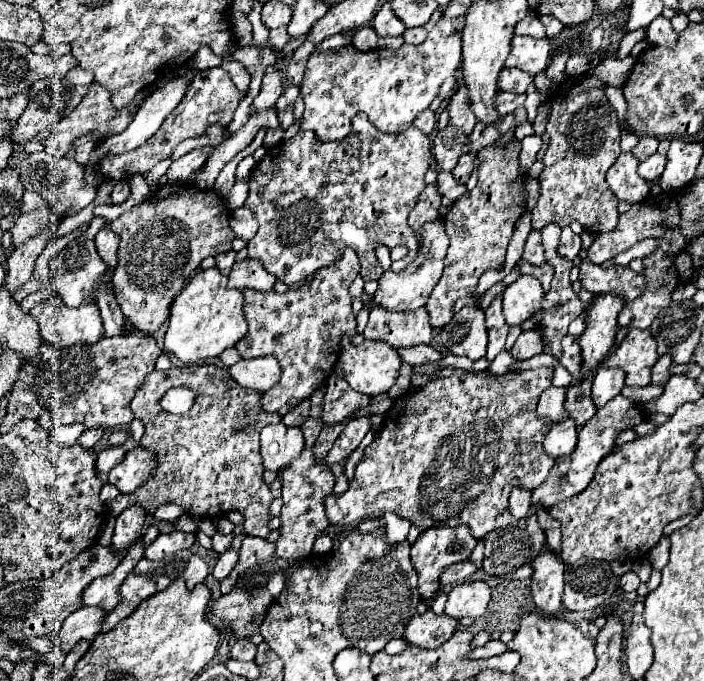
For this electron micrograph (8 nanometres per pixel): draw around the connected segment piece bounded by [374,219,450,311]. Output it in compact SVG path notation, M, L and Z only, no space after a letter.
M442 219L426 223L420 229L418 237L420 237L420 251L418 251L416 259L406 269L402 269L400 273L384 271L380 279L378 279L378 289L374 293L376 305L380 305L384 309L396 309L396 311L414 311L414 309L426 305L434 285L442 277L442 269L444 269L442 259L446 255L446 249L450 245L450 241L448 241L448 235L446 235Z

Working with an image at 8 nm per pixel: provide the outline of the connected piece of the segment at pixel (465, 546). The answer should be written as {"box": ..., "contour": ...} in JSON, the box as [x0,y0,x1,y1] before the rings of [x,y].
{"box":[412,525,478,601],"contour":[[[468,525],[430,527],[418,537],[418,541],[412,545],[412,563],[418,571],[418,591],[420,591],[422,599],[426,599],[426,601],[434,599],[434,591],[440,589],[440,581],[434,581],[434,579],[440,579],[440,575],[444,573],[446,567],[468,559],[470,553],[474,551],[476,543],[478,541],[472,537]]]}

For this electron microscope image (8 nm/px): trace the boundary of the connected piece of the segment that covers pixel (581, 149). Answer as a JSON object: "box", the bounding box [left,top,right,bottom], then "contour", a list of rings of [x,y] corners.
{"box":[532,77,620,233],"contour":[[[568,77],[562,87],[558,87],[558,97],[550,99],[550,143],[558,141],[560,145],[564,139],[564,147],[562,157],[556,157],[560,153],[554,153],[554,159],[548,161],[548,171],[542,171],[540,175],[542,195],[532,213],[534,229],[544,229],[548,223],[566,227],[572,221],[578,221],[590,233],[608,233],[618,225],[618,197],[608,187],[604,175],[620,155],[620,123],[604,89],[606,83],[596,77]]]}

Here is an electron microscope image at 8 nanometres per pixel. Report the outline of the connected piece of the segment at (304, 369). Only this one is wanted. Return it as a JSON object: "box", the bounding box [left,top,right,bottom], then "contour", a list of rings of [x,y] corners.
{"box":[236,247,359,413],"contour":[[[346,247],[338,261],[320,269],[312,281],[288,289],[286,295],[278,295],[274,290],[243,291],[246,297],[243,309],[248,317],[248,335],[236,345],[236,349],[242,357],[272,355],[280,361],[282,369],[279,382],[262,395],[260,403],[266,413],[276,413],[288,403],[300,403],[308,399],[332,375],[340,357],[340,339],[344,335],[352,339],[356,333],[356,317],[352,313],[348,287],[359,272],[358,256]]]}

